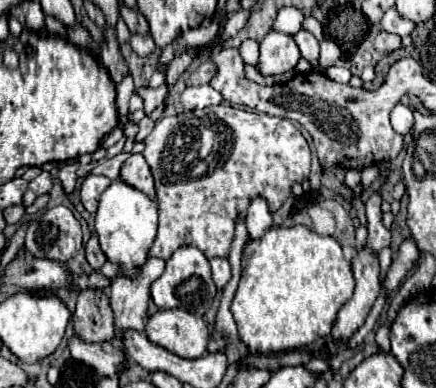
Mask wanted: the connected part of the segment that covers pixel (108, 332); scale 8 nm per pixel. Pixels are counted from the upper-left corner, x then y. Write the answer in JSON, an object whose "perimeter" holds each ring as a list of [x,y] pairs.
{"perimeter":[[[88,289],[80,291],[76,299],[76,311],[72,317],[74,333],[86,343],[100,343],[114,339],[114,319],[110,301],[104,291]]]}

